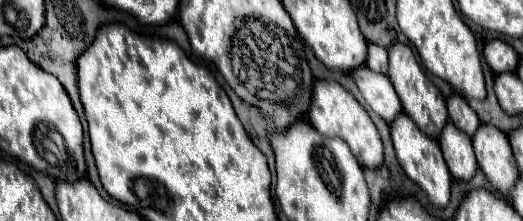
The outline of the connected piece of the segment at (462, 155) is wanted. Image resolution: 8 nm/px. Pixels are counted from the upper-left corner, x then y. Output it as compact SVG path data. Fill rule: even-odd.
M448 121L438 137L438 143L442 147L444 161L452 173L452 177L460 179L460 181L472 179L478 165L476 165L476 157L472 153L470 137Z

